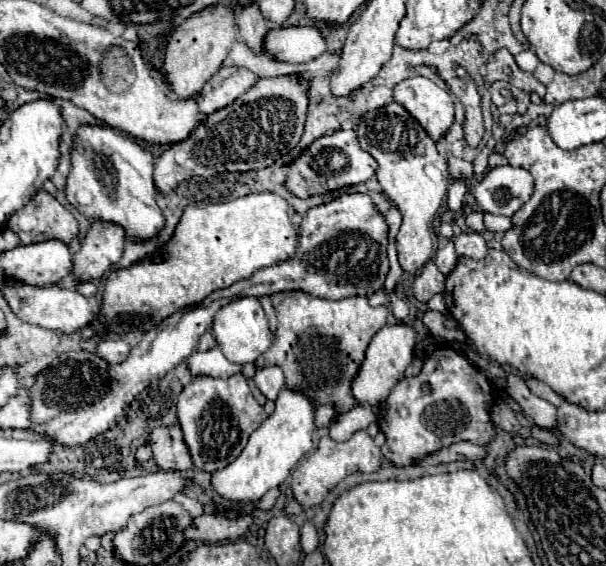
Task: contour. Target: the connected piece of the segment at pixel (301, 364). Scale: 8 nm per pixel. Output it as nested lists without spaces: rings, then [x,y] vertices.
[[[304,291],[274,293],[272,295],[272,305],[274,305],[276,317],[278,317],[276,337],[274,337],[274,343],[268,349],[268,353],[258,357],[256,367],[258,369],[270,367],[270,365],[280,367],[284,371],[286,387],[290,391],[296,391],[296,393],[302,393],[304,397],[308,397],[314,403],[314,407],[332,405],[336,413],[346,413],[352,407],[358,407],[360,403],[352,395],[352,381],[356,379],[356,375],[360,371],[360,365],[364,361],[364,353],[368,349],[370,339],[374,337],[374,333],[378,329],[382,329],[388,323],[390,309],[386,305],[372,307],[368,303],[368,297],[360,297],[360,295],[330,301],[330,299],[322,299],[322,297],[312,297]]]

